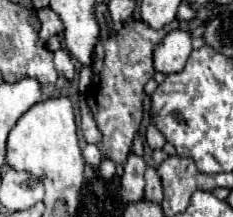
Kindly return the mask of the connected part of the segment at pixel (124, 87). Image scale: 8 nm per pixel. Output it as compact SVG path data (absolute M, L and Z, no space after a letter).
M133 20L121 26L115 32L101 36L95 46L93 56L93 80L87 88L87 102L95 116L95 122L103 134L103 140L97 144L103 156L109 156L117 164L125 164L133 148L133 138L139 132L143 118L143 86L153 78L153 48L163 40L165 34L179 28L179 22L173 20L161 30L153 30L143 20Z

